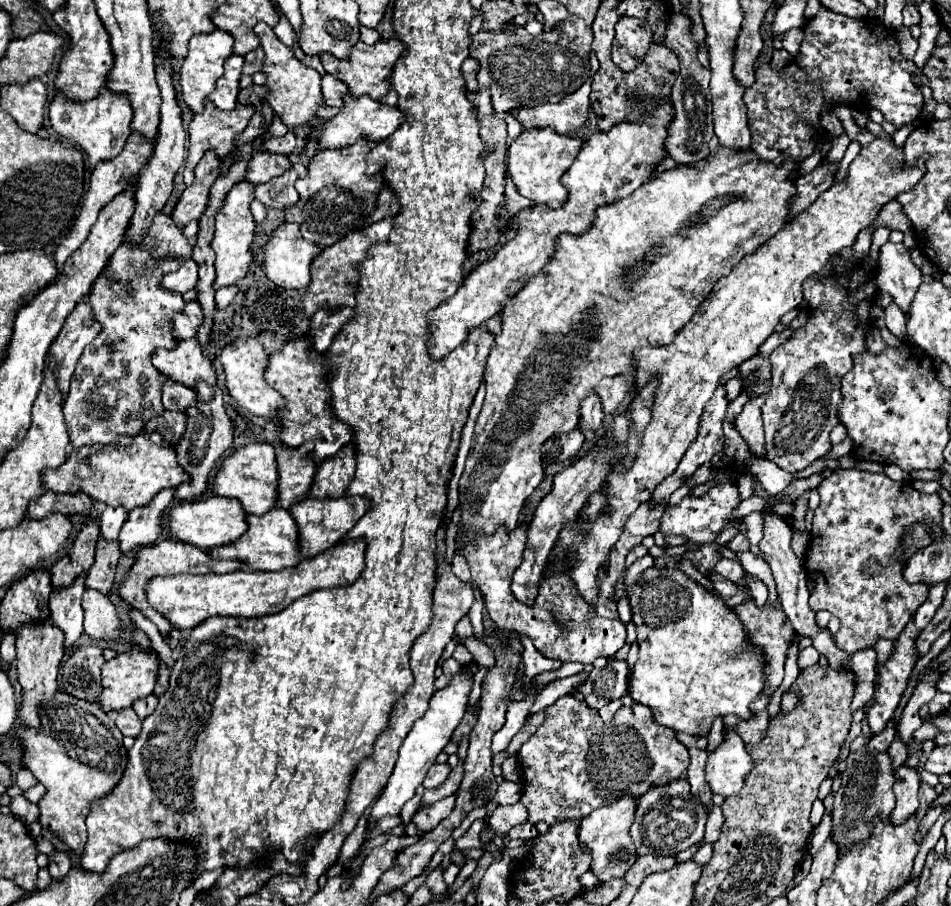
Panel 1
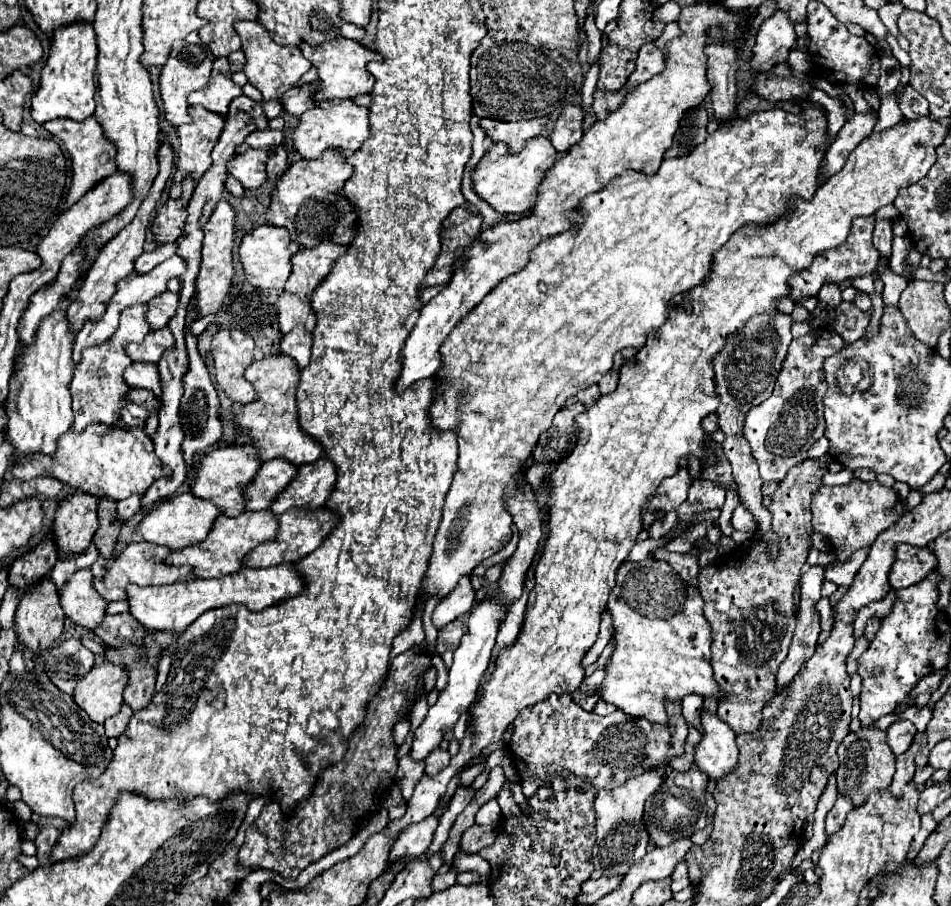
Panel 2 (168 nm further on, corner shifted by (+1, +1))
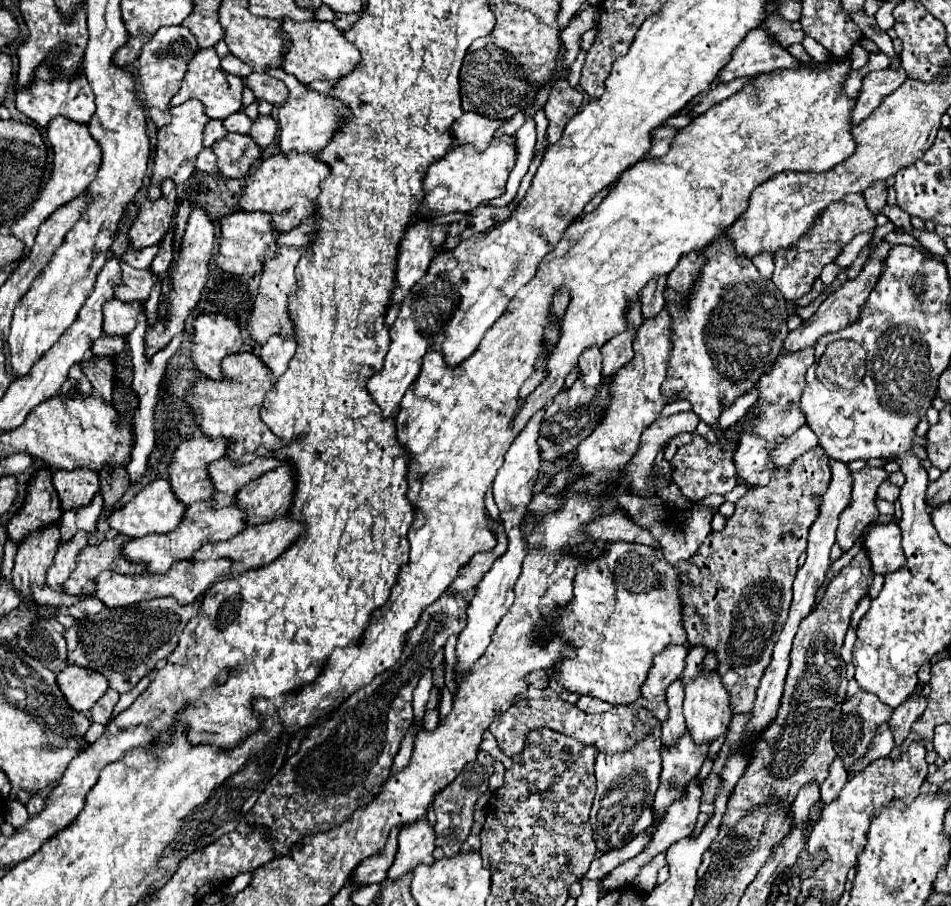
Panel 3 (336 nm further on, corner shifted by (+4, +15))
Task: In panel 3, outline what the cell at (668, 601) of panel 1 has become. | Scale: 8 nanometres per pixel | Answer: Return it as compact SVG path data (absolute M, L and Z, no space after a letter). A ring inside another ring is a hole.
M612 543L604 545L608 551L578 569L574 581L574 599L568 607L560 609L556 619L552 621L554 633L568 639L578 651L576 659L556 665L558 681L564 689L578 695L594 695L612 705L618 703L634 703L642 697L640 687L646 681L648 669L652 667L652 659L662 653L670 645L688 647L688 637L684 631L684 605L680 597L680 579L676 575L676 567L670 565L662 551L656 551L648 545L638 543Z

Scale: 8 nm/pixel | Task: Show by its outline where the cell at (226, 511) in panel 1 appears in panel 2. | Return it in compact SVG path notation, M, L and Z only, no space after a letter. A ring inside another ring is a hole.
M181 493L181 495L173 495L161 501L153 511L149 511L143 517L143 521L135 527L135 533L141 535L149 543L163 545L163 547L169 547L171 551L177 551L177 549L203 541L207 533L211 531L211 525L219 513L221 511L213 507L213 503L205 503L203 499L197 499L191 493Z

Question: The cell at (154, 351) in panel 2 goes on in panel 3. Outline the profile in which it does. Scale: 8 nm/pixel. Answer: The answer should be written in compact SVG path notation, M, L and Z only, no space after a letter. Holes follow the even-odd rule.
M120 299L108 301L108 305L104 305L104 335L108 337L130 335L142 311L144 311L142 305L128 305L122 303Z

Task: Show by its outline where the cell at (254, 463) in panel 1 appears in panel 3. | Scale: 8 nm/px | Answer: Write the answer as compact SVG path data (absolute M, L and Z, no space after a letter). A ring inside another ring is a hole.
M194 437L184 441L176 453L174 459L168 467L170 473L170 481L172 481L172 491L176 493L176 497L180 497L180 501L184 501L184 505L192 505L196 501L210 501L216 493L212 479L208 477L208 465L212 461L218 461L222 457L228 455L228 439L226 437L218 437L218 439L210 439L210 437Z

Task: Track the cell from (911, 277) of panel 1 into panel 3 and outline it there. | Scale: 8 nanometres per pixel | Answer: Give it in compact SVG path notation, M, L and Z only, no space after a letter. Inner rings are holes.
M880 183L880 185L872 185L872 189L866 189L864 191L864 199L868 203L868 209L874 213L874 215L880 215L886 207L886 183Z

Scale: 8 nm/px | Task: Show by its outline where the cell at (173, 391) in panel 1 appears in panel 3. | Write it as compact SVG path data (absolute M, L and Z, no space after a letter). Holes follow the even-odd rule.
M100 337L96 345L92 345L92 353L96 357L114 357L126 349L126 341L122 337Z

